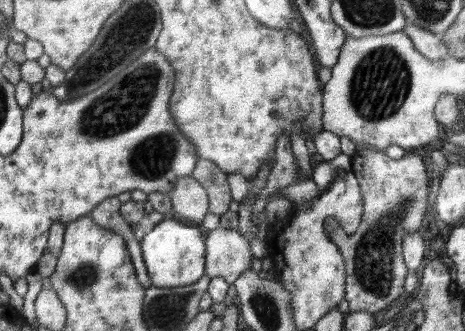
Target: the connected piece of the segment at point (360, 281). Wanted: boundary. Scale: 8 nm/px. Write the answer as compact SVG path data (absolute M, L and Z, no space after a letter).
M360 145L357 146L356 153L352 157L352 172L355 174L357 181L360 185L360 191L363 199L363 215L361 218L361 222L359 228L355 231L355 233L349 235L339 235L339 237L333 238L333 243L339 248L341 255L344 259L344 267L345 267L345 299L349 303L349 312L351 311L365 311L367 313L376 314L378 311L384 313L397 299L402 293L405 293L404 289L404 281L406 280L408 274L408 267L405 265L404 257L402 256L402 245L403 238L405 238L408 234L418 233L425 221L432 218L432 215L425 214L425 212L431 210L429 204L427 202L427 196L429 193L430 186L430 177L427 175L427 169L425 168L425 163L423 163L423 159L419 157L419 155L415 155L415 153L409 153L405 155L402 159L390 159L385 155L383 151L379 151L369 145Z

